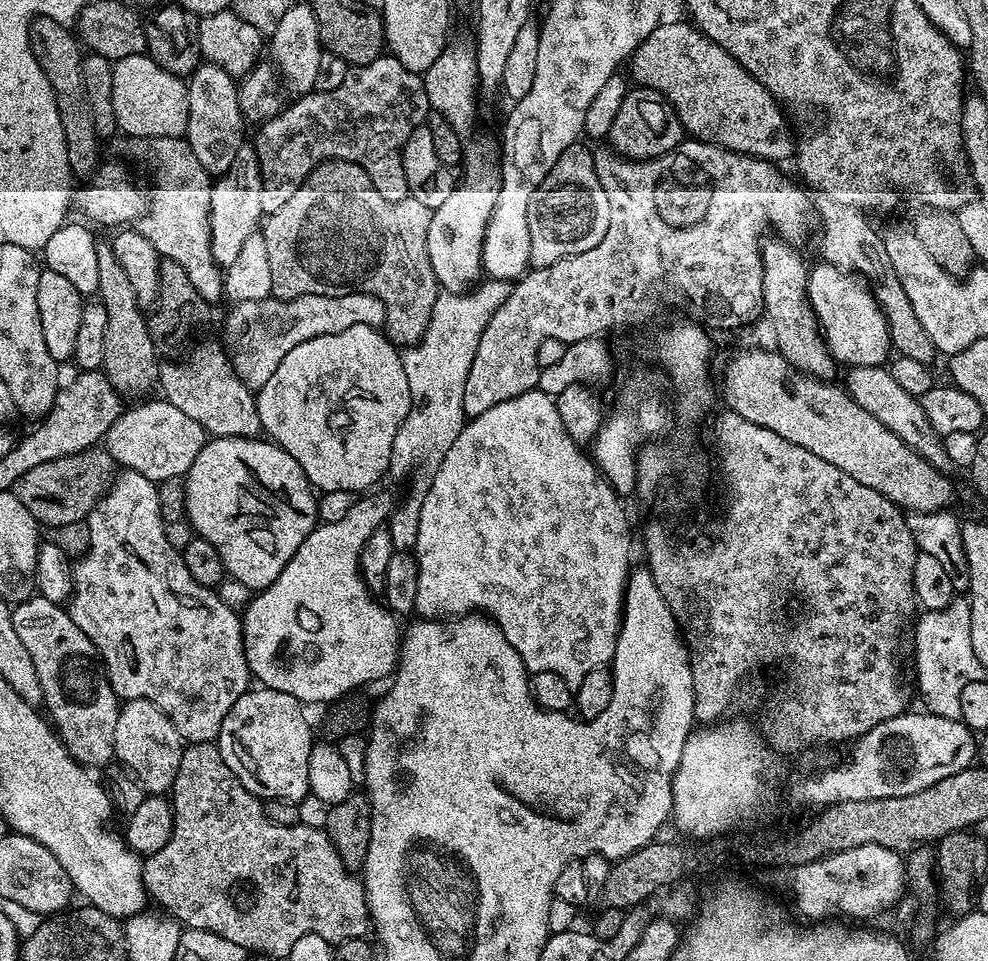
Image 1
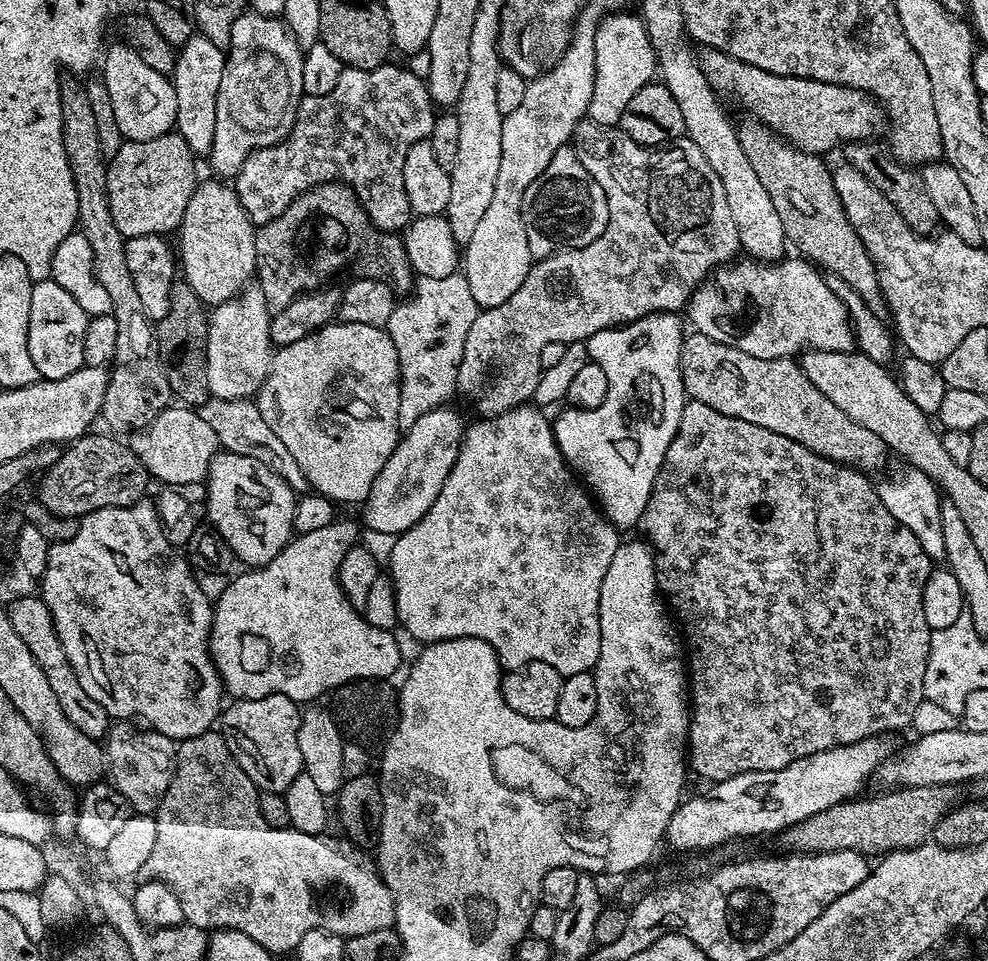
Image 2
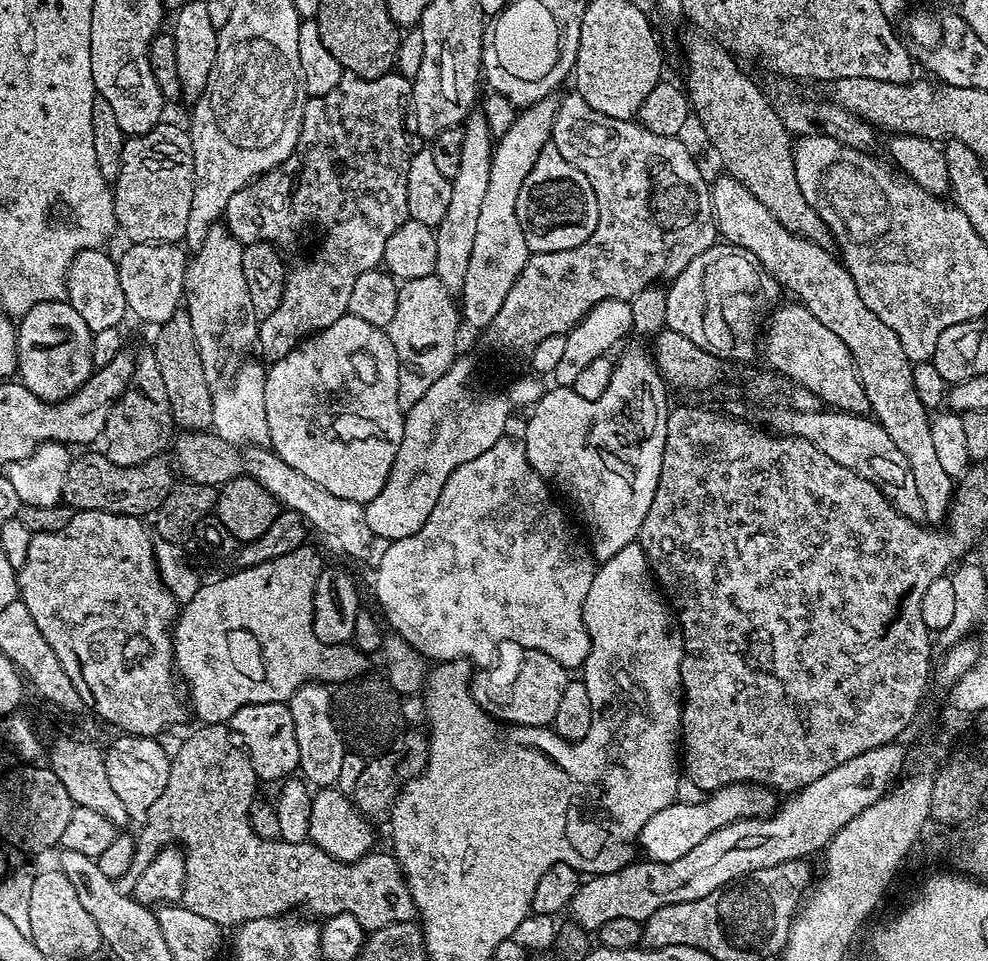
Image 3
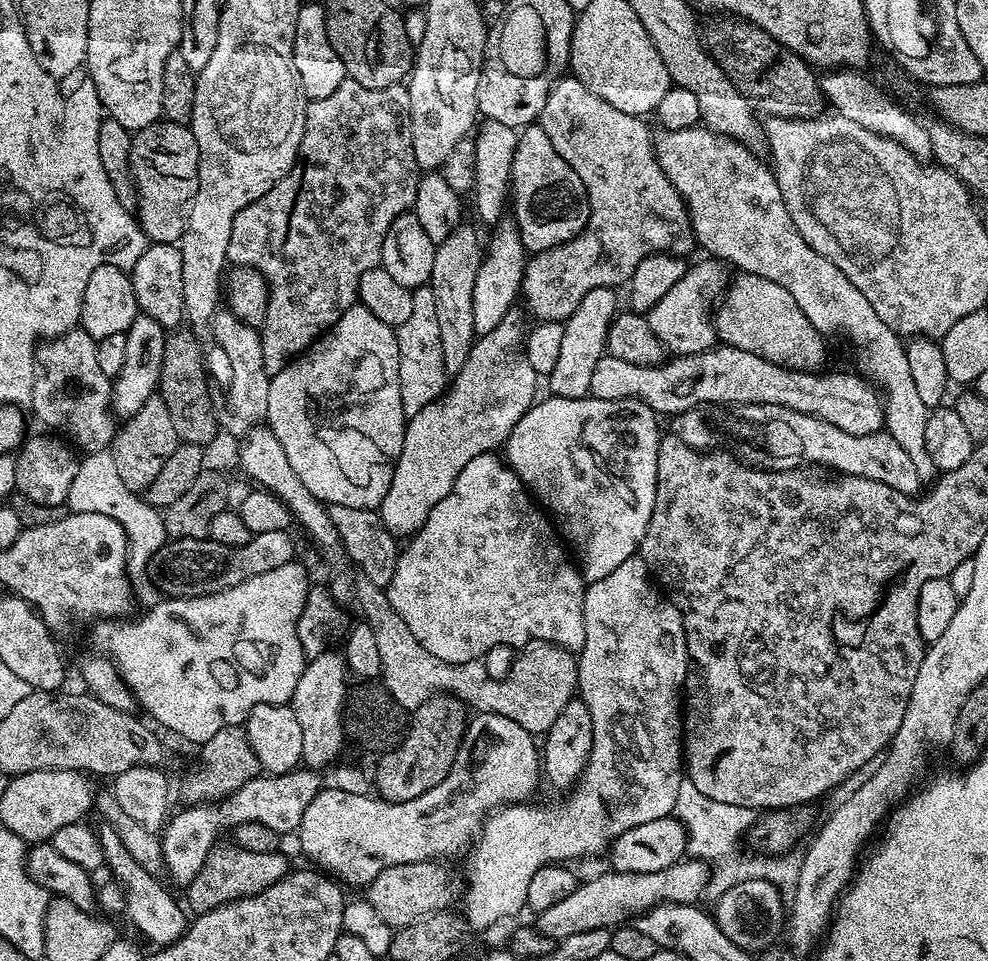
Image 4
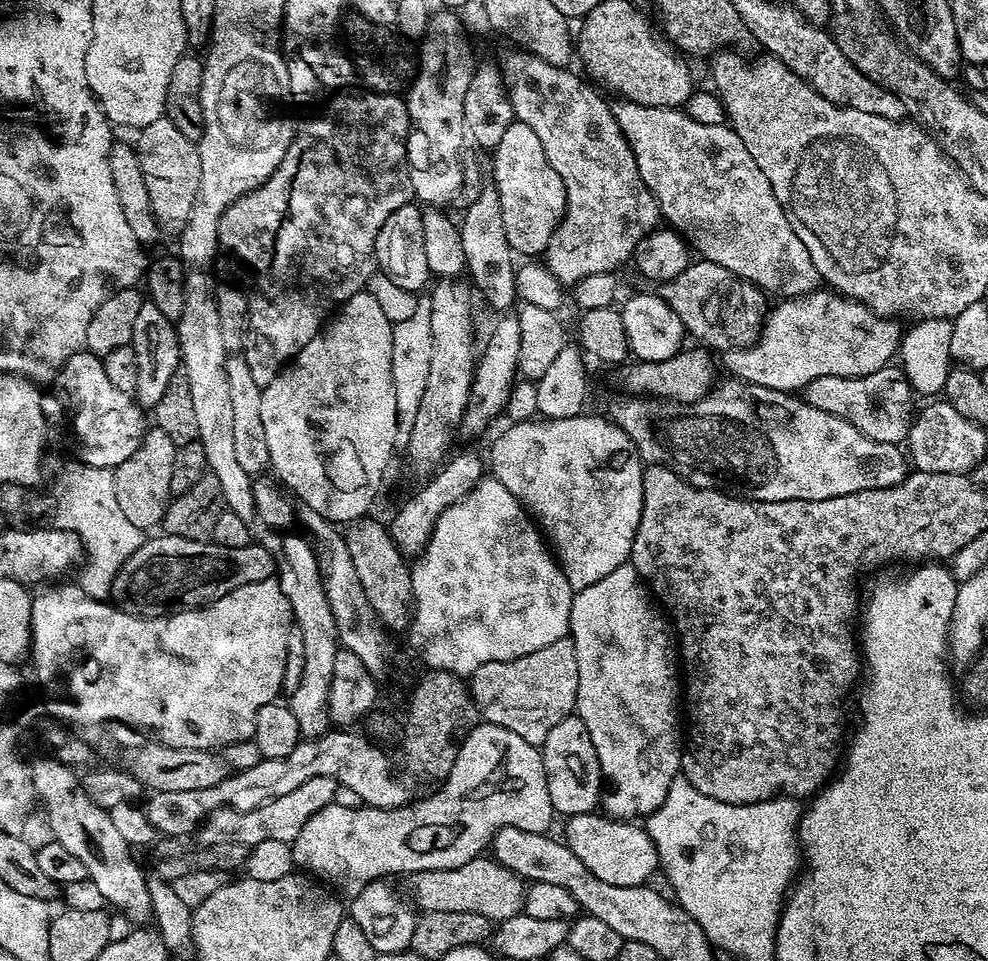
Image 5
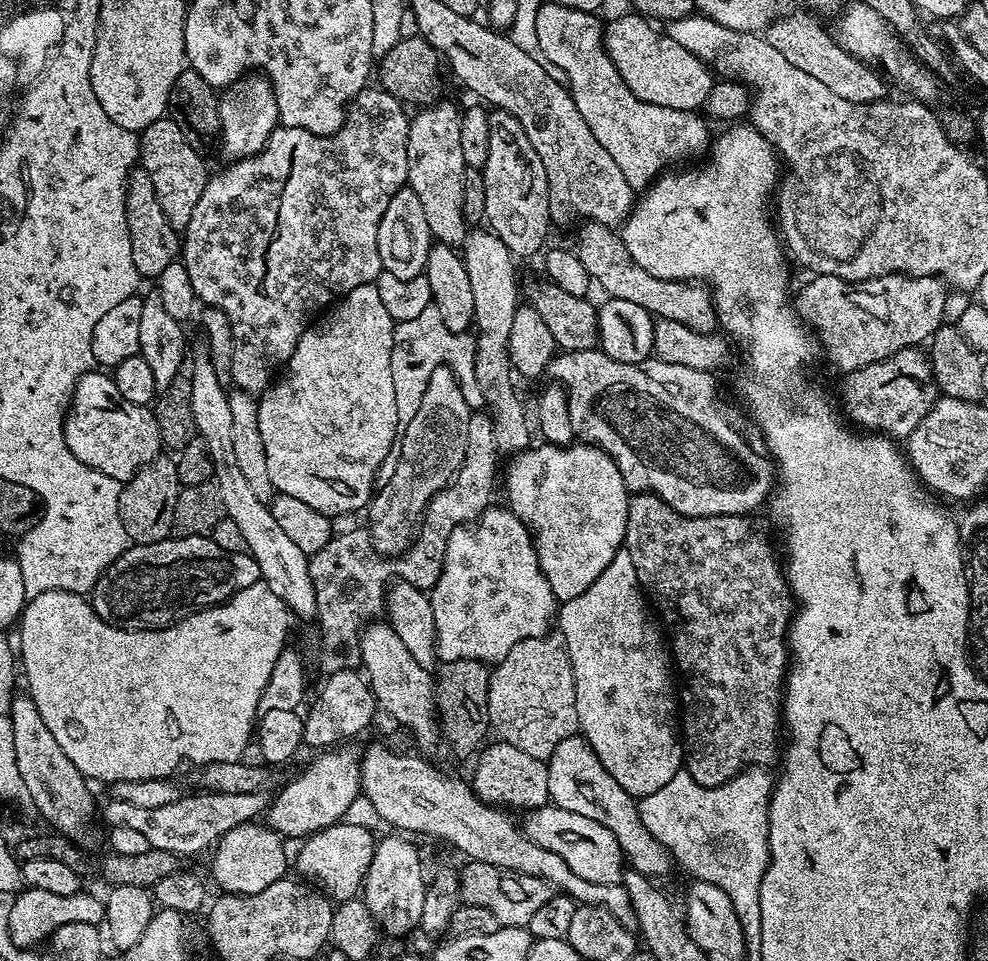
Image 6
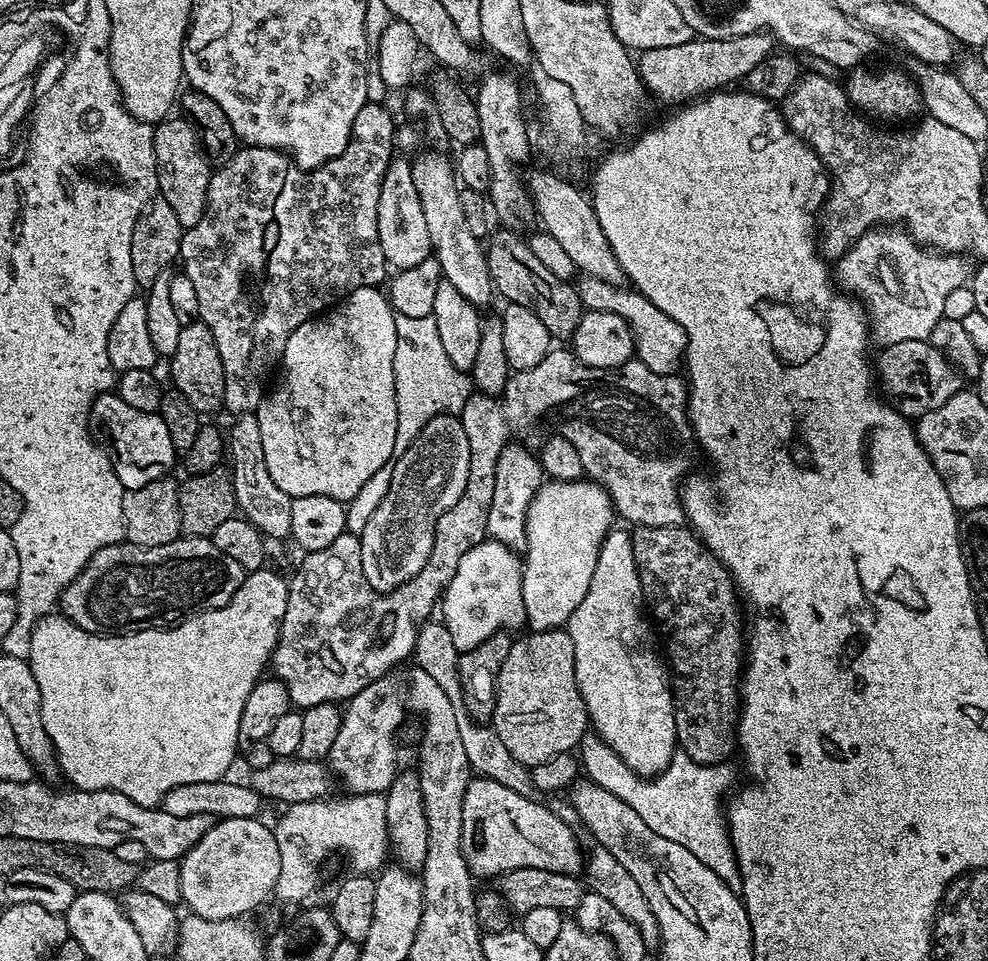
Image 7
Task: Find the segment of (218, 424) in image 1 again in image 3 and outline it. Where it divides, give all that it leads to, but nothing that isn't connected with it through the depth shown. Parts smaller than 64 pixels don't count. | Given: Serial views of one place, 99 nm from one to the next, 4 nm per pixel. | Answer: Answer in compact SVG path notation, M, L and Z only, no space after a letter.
M260 450L256 456L256 472L254 478L271 496L277 505L299 513L307 519L313 529L316 528L324 536L329 536L348 556L364 556L372 548L374 537L370 530L370 522L366 522L364 505L350 502L350 498L338 498L318 486L318 482L310 482L306 474L298 474L282 458L271 450Z

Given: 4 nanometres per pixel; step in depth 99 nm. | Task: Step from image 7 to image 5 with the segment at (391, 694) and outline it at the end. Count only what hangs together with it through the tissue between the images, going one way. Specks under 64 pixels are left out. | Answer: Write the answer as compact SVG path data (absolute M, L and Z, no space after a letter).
M310 778L306 782L302 782L302 786L298 786L298 790L294 790L291 794L282 794L282 798L274 798L252 810L245 812L233 808L214 810L205 818L199 829L198 840L202 844L237 840L239 844L253 846L266 839L273 839L291 845L292 840L298 838L302 826L306 826L306 822L310 822L310 818L314 818L314 814L318 814L318 810L333 803L337 796L338 785L335 780Z

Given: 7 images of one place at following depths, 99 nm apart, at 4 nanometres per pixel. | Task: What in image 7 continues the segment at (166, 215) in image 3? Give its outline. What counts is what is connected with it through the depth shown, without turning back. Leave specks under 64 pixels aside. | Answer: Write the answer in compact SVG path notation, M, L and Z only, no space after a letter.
M180 114L160 121L153 127L152 133L154 134L156 173L160 187L159 199L170 202L178 222L184 228L198 226L206 210L208 187L214 171L213 165L204 155L204 145L200 143L200 135L196 132L196 127Z

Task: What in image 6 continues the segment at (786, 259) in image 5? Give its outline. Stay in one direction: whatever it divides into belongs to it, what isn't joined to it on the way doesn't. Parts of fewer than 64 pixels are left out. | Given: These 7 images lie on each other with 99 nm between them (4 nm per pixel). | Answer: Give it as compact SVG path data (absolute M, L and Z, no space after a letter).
M544 2L537 12L538 52L566 81L578 112L586 118L590 130L594 130L594 138L602 142L606 154L618 162L618 170L622 170L626 182L630 182L633 190L644 190L669 166L699 161L710 148L708 128L703 115L654 106L632 93L604 49L605 25L602 20L600 24L598 17L555 2Z

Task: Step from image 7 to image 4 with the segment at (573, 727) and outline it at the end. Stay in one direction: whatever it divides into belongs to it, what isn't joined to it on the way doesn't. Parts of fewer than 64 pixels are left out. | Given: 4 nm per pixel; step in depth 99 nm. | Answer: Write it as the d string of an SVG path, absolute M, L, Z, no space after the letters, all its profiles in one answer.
M363 587L355 589L354 601L360 607L364 615L361 616L363 623L368 624L369 631L374 634L375 645L378 646L381 662L379 679L394 702L398 702L398 706L411 710L422 706L422 702L430 698L447 694L464 701L465 705L472 707L473 704L476 712L502 714L518 722L518 726L527 732L547 734L550 726L554 726L554 718L562 714L566 702L577 695L577 657L557 644L536 642L525 647L519 660L513 662L505 680L490 680L483 659L451 664L442 662L442 658L434 658L434 654L430 654L426 646L422 646L422 642L410 634L410 626L406 626L406 621L398 618L398 610L390 606L387 591L383 588Z

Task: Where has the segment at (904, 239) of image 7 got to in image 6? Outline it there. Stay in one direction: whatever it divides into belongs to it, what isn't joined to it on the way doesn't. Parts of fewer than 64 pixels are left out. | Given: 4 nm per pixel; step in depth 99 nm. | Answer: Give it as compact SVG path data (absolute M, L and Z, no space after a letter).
M816 274L813 275L811 279L812 281L810 281L797 296L795 293L794 307L799 319L818 333L823 355L828 355L829 362L840 371L840 374L853 372L862 366L870 366L874 362L882 362L886 358L890 358L890 354L898 354L898 350L906 350L907 348L915 348L923 345L923 340L924 343L931 341L932 335L935 334L939 330L940 325L944 323L943 307L946 305L946 298L950 289L938 276L905 276L903 274L897 274L894 276L878 276L875 280L857 280L853 282L851 280L843 280L837 276L822 276Z

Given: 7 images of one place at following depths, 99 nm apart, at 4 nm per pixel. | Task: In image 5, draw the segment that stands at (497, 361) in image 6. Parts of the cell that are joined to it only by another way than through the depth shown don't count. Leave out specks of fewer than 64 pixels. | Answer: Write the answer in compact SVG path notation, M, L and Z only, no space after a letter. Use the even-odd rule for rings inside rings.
M486 186L482 194L478 194L478 202L463 209L458 223L462 234L462 250L466 253L464 267L467 275L472 275L471 283L475 291L484 295L484 300L492 308L508 310L512 303L517 303L516 269L512 264L514 253L506 238L506 230L502 226L502 208L498 202L498 190L495 186ZM476 283L476 284L475 284ZM480 291L480 292L479 292Z

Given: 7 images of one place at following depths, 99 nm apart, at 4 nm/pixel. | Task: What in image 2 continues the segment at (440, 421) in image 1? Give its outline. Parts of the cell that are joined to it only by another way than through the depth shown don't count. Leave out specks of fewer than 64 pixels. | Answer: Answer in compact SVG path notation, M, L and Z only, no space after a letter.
M463 274L446 278L421 276L415 281L411 295L397 303L386 331L394 342L394 350L398 350L400 363L398 422L401 429L412 428L422 414L445 407L451 401L448 399L457 395L458 366L477 311L474 294L470 294L470 282Z

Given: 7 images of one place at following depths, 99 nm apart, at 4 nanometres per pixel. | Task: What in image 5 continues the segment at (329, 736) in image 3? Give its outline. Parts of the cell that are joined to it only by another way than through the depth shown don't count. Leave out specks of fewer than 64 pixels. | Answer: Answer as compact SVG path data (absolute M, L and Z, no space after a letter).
M257 527L255 539L276 559L275 579L280 581L282 594L292 607L292 619L295 627L302 630L302 642L306 645L306 663L302 669L302 682L298 690L290 693L290 707L294 718L298 718L298 730L301 737L320 736L329 731L328 703L330 702L330 684L333 677L334 658L338 649L338 630L326 590L316 561L316 551L303 535L281 535L279 531Z

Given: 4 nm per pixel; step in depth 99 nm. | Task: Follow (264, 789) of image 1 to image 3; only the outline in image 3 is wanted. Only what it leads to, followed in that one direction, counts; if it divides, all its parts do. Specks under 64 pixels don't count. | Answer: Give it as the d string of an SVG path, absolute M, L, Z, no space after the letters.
M266 702L242 706L226 723L236 743L249 756L256 771L257 781L280 782L291 777L299 769L298 738L294 734L294 718L290 714L287 703Z

